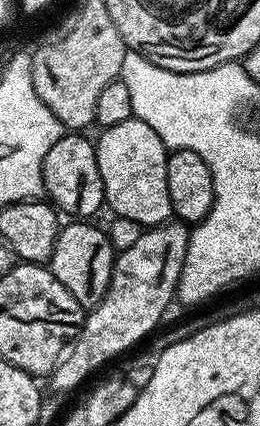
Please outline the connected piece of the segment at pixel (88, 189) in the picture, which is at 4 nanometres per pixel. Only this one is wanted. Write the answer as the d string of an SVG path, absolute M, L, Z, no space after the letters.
M80 132L61 134L58 144L46 152L46 160L42 164L44 194L61 215L71 216L76 220L88 220L101 209L105 209L104 189L102 188L102 172L98 172L96 159L96 143Z

